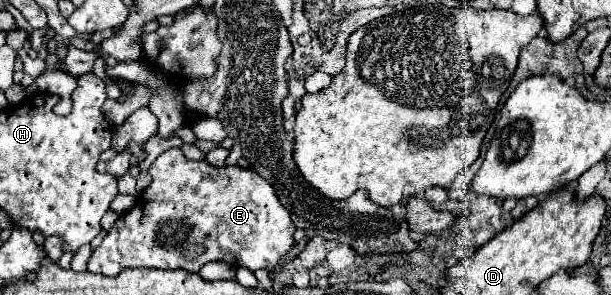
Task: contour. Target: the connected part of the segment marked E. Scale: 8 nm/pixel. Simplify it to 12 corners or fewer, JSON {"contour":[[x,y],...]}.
{"contour":[[168,149],[88,271],[274,271],[296,225],[252,169]]}

